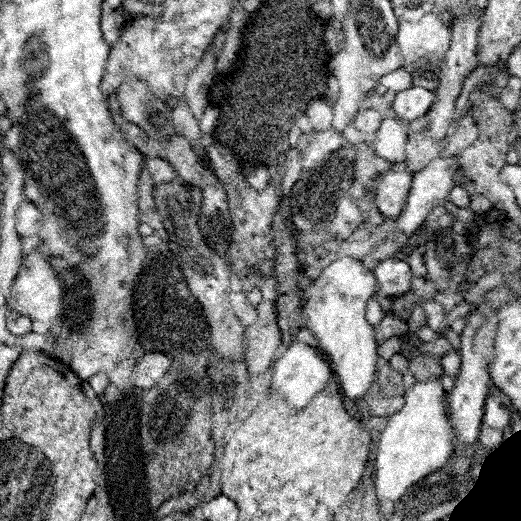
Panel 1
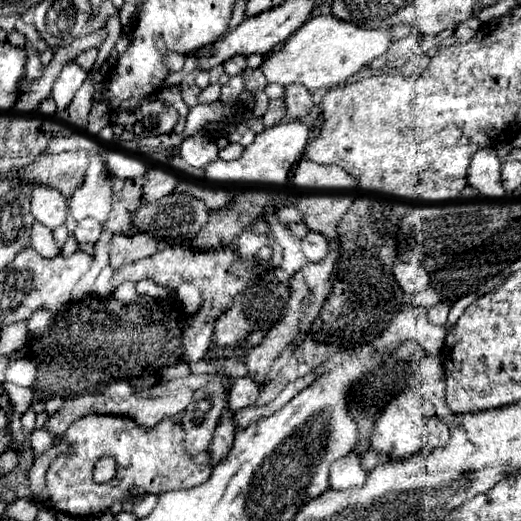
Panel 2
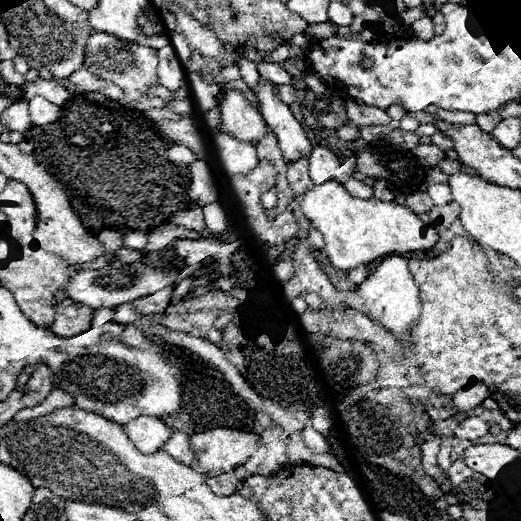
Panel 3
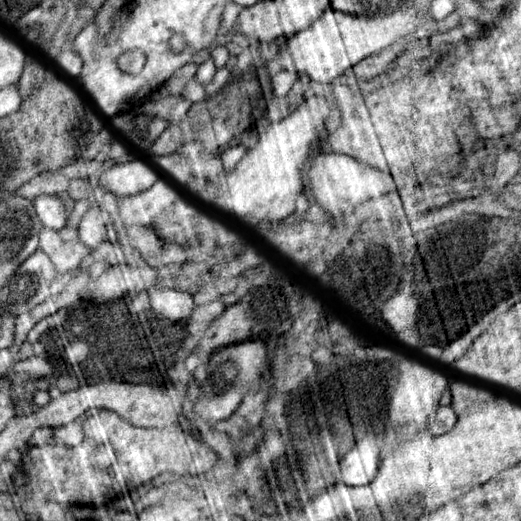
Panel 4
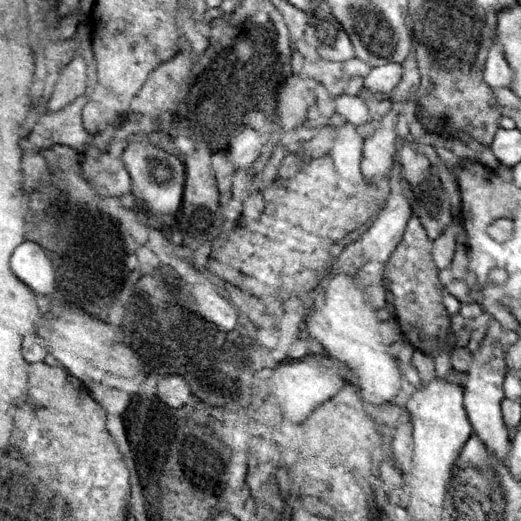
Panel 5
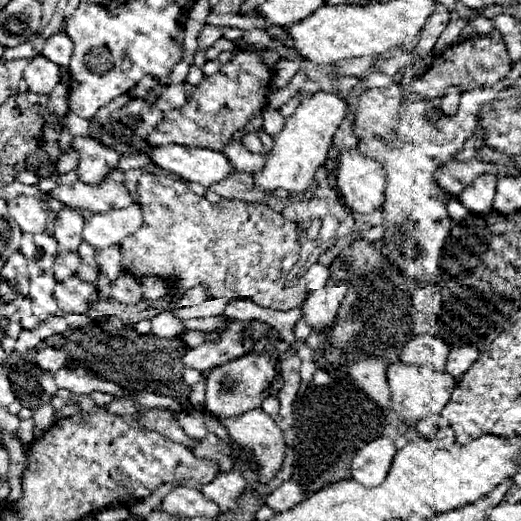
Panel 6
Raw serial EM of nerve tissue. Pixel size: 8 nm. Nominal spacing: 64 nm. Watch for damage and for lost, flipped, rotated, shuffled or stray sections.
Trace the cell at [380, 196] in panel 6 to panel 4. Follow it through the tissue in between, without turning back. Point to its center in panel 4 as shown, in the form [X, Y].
[339, 185]

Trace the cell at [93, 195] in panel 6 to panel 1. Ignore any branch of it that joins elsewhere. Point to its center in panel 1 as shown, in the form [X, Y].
[392, 188]

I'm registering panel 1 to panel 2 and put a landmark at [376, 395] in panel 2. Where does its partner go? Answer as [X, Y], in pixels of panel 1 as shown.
[77, 286]

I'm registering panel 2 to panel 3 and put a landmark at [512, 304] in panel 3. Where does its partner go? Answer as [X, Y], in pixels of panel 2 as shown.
[409, 81]

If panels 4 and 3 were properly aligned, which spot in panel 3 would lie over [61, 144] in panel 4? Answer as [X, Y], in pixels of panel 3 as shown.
[237, 30]

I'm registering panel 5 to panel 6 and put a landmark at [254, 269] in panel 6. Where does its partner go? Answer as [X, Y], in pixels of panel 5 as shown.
[255, 262]

